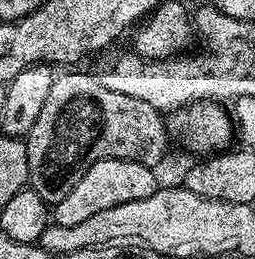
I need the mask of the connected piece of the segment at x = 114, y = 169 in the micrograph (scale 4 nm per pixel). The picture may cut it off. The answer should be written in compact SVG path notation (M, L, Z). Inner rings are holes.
M102 160L95 162L88 169L86 176L70 188L70 192L61 202L55 203L54 221L58 224L79 224L89 219L96 212L103 212L106 208L114 208L118 204L127 204L130 201L145 200L158 189L156 182L157 171L151 166L143 166L137 162L126 160Z

